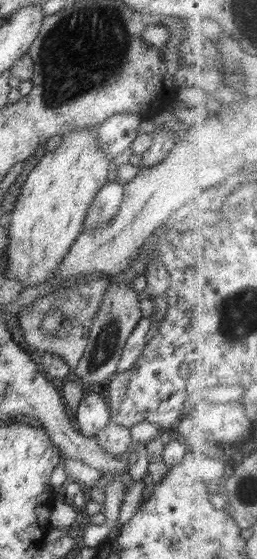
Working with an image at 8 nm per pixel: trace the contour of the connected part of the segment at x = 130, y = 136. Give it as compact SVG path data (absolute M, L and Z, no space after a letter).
M116 113L97 126L99 148L114 158L132 146L138 137L141 115Z

